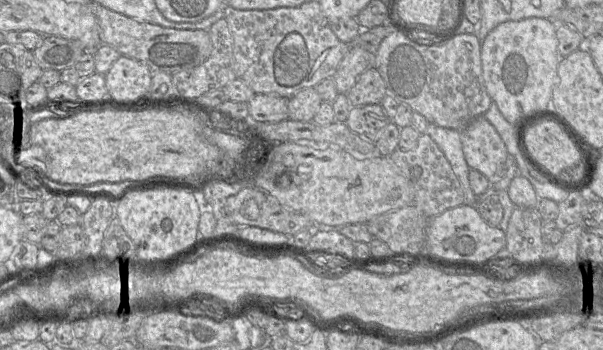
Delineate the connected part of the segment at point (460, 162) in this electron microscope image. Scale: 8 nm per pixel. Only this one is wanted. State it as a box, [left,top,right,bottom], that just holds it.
[425,123,477,205]

